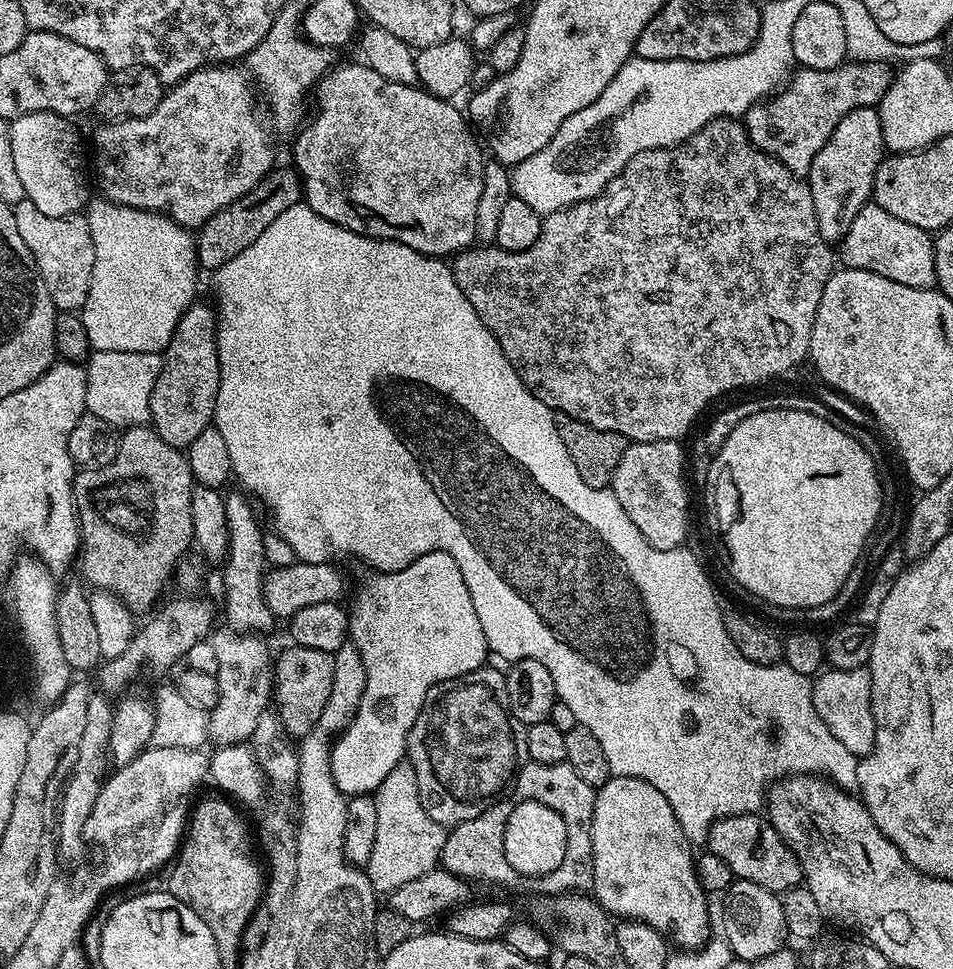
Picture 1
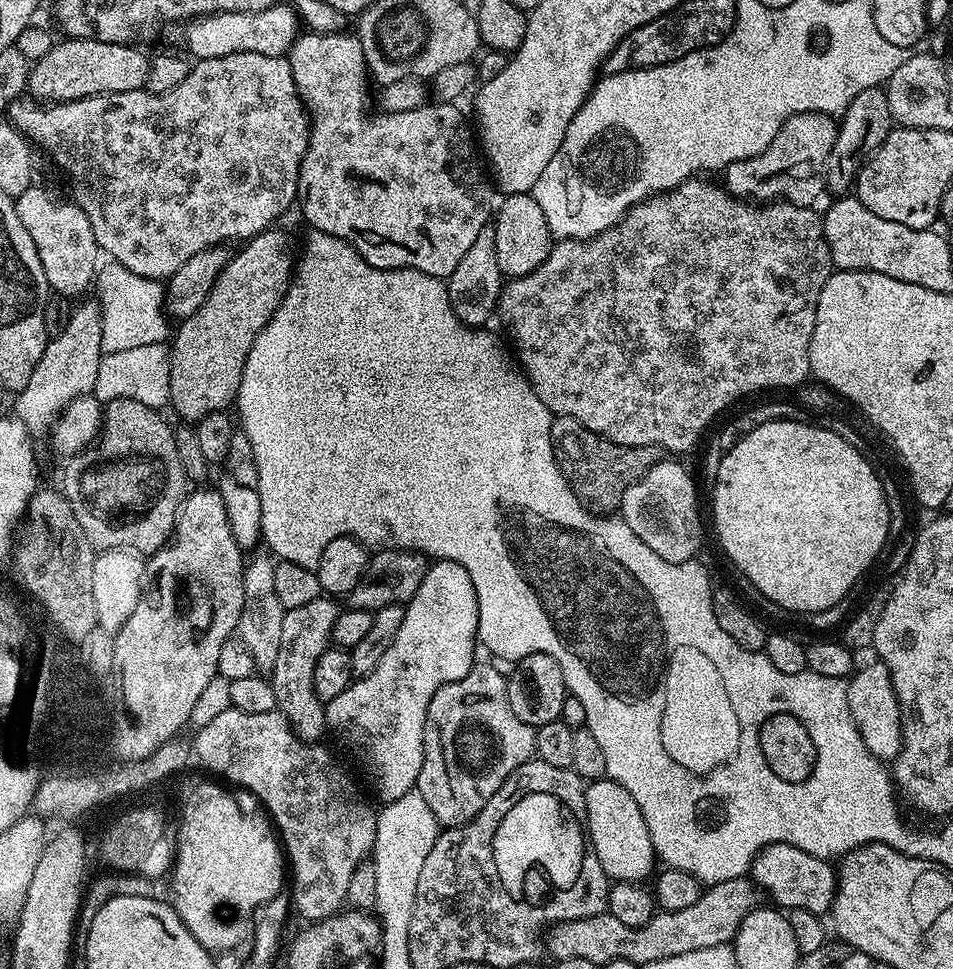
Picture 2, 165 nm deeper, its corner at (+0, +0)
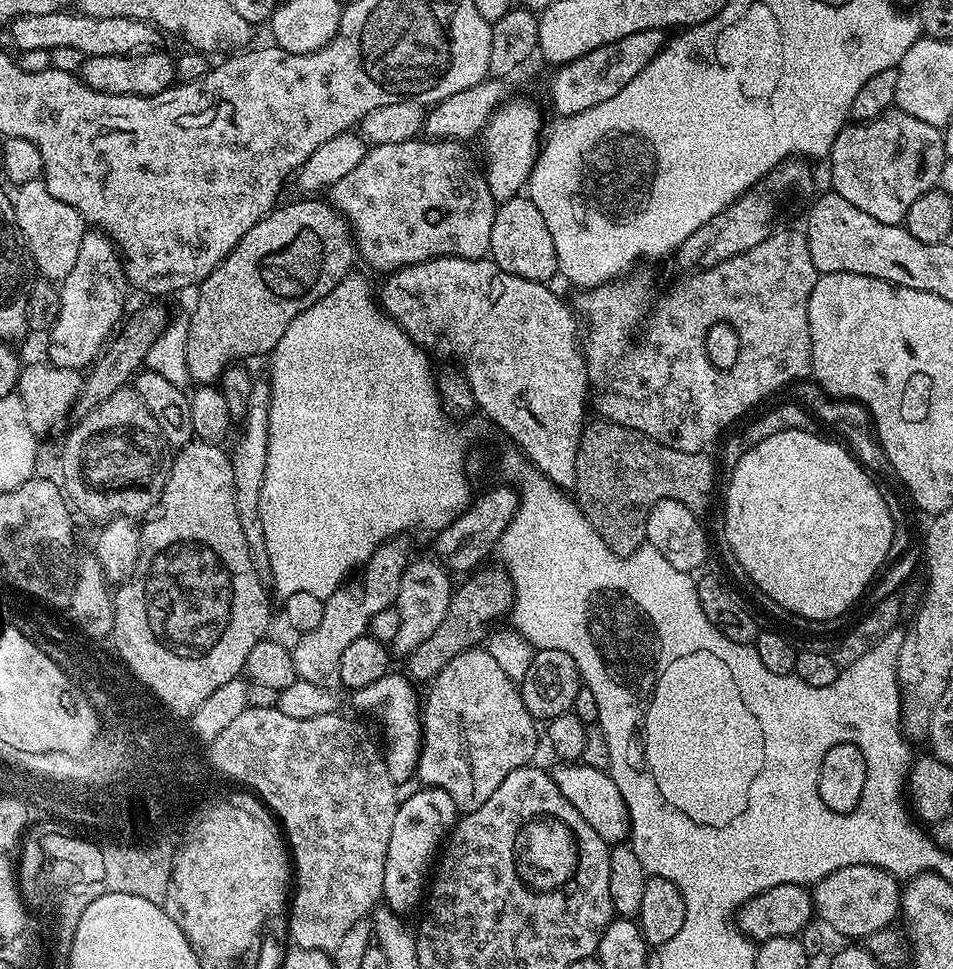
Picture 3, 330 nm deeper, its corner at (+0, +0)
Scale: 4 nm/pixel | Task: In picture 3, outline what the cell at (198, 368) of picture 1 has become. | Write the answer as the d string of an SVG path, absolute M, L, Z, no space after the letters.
M320 198L300 199L304 200L296 200L293 204L281 203L261 218L198 286L197 292L200 293L196 296L196 309L192 316L187 317L186 366L189 381L197 385L212 384L219 381L229 364L247 361L247 356L272 353L282 334L286 334L286 326L290 326L302 310L330 294L330 290L334 290L334 286L353 271L352 259L355 261L358 253L347 220L331 203L324 201L323 204Z

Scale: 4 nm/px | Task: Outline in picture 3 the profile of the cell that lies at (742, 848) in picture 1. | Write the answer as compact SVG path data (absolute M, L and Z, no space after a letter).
M842 866L842 870L834 870L823 876L811 889L812 906L815 915L838 935L863 938L866 934L874 934L874 930L889 927L895 916L897 919L901 891L901 881L878 866Z

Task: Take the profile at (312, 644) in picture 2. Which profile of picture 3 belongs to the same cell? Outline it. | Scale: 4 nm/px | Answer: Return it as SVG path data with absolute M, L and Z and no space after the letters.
M401 534L386 541L365 561L352 584L343 585L327 597L322 610L322 622L318 622L314 630L303 633L296 645L291 645L294 670L299 679L314 682L314 686L322 688L335 689L340 684L338 662L342 662L346 646L369 631L374 614L395 605L399 583L412 554L408 539L407 535Z

